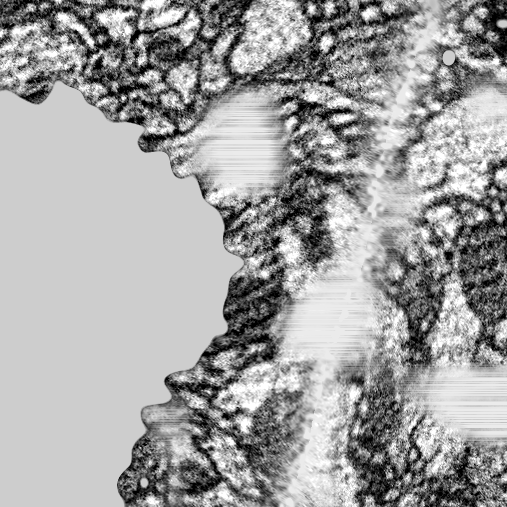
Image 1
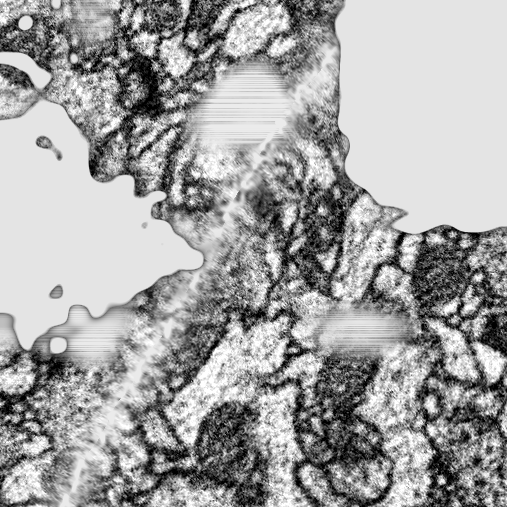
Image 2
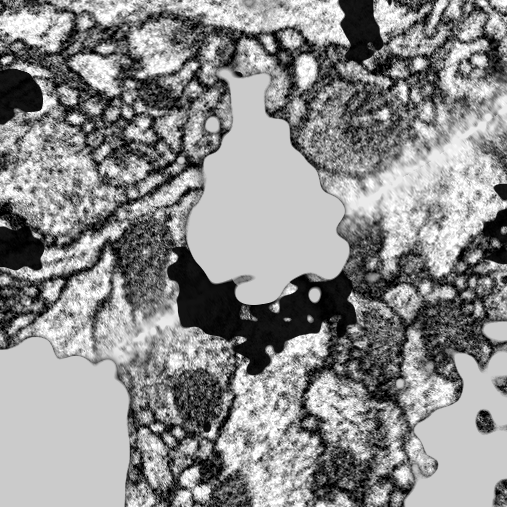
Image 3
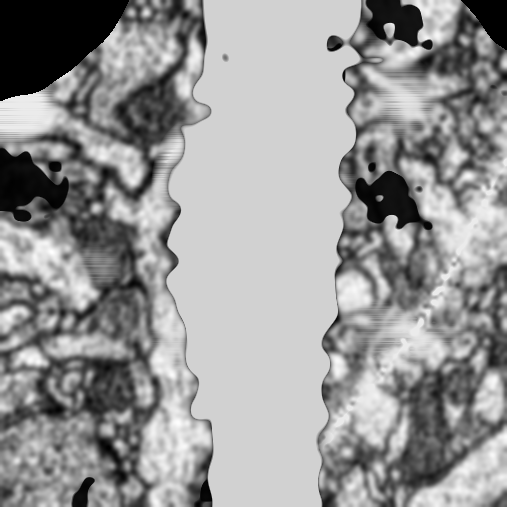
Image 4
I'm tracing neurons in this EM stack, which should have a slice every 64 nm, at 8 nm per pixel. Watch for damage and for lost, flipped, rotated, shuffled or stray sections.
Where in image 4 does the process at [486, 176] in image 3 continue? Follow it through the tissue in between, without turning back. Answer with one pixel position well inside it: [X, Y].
[176, 438]

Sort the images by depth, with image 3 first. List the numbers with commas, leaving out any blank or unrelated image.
3, 1, 2, 4

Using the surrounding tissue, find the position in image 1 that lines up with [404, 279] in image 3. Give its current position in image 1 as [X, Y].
[441, 198]

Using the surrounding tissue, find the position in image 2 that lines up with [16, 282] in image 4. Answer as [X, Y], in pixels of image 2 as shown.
[431, 431]

